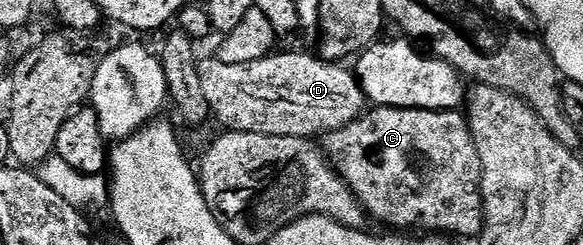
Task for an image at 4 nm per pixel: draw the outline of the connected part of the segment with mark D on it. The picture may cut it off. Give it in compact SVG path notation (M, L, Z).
M274 51L269 56L255 57L244 63L227 64L210 59L199 64L200 87L213 120L218 120L223 130L235 133L263 133L273 137L308 137L331 133L358 120L367 112L368 102L362 92L358 78L345 69L346 65L332 61L323 61L318 55L309 57L306 53L279 53Z

